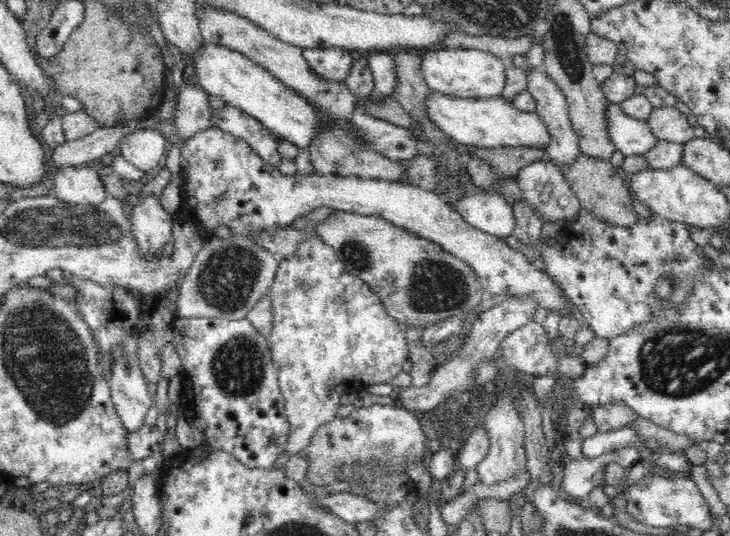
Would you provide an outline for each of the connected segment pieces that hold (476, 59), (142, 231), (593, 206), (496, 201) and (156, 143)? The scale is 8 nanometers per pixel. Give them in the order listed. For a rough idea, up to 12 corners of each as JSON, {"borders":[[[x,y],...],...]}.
{"borders":[[[482,50],[422,52],[434,93],[501,97],[506,61]],[[158,195],[132,199],[140,257],[155,259],[172,238],[173,216]],[[581,152],[559,168],[583,210],[632,227],[629,189],[610,159]],[[500,193],[465,195],[449,204],[482,233],[517,230],[514,207]],[[141,129],[125,136],[120,155],[137,169],[163,166],[166,138]]]}

